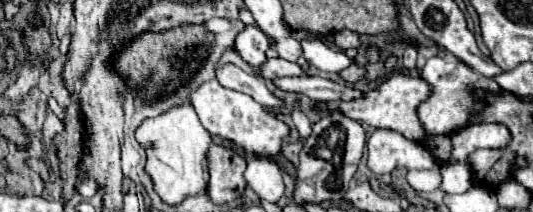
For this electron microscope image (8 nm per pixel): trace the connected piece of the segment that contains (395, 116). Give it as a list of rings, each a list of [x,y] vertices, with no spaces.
[[[393,75],[389,77],[379,89],[375,91],[369,91],[363,99],[357,99],[357,101],[331,101],[331,103],[325,103],[321,107],[325,109],[341,109],[347,117],[355,119],[355,121],[363,121],[371,127],[377,127],[377,129],[393,129],[393,131],[399,131],[401,135],[405,135],[407,139],[413,139],[413,141],[421,141],[425,143],[433,155],[439,159],[439,161],[447,161],[449,159],[449,151],[451,151],[451,141],[449,141],[449,135],[427,135],[421,125],[419,125],[419,119],[415,115],[415,107],[425,101],[429,97],[429,85],[427,81],[423,81],[421,77],[407,77],[407,75]]]

